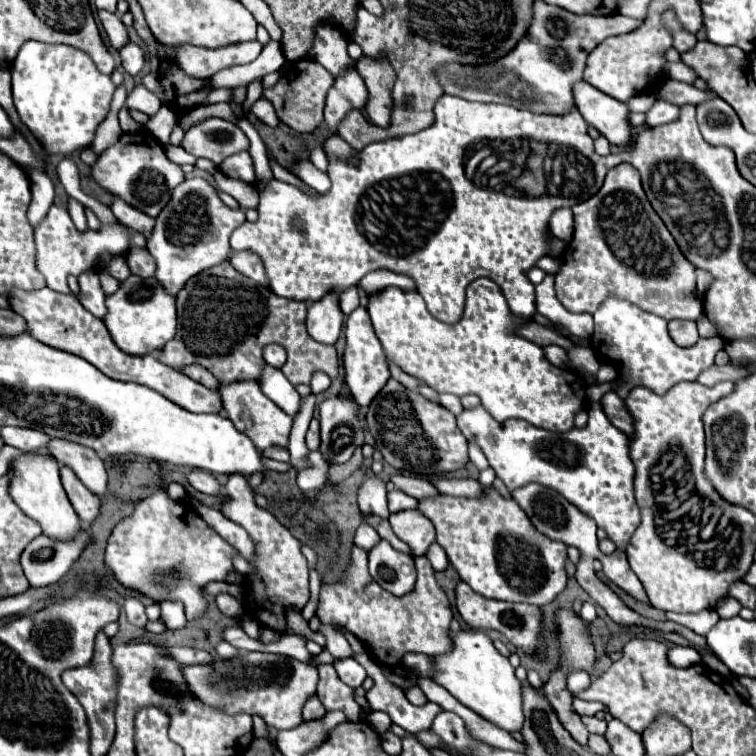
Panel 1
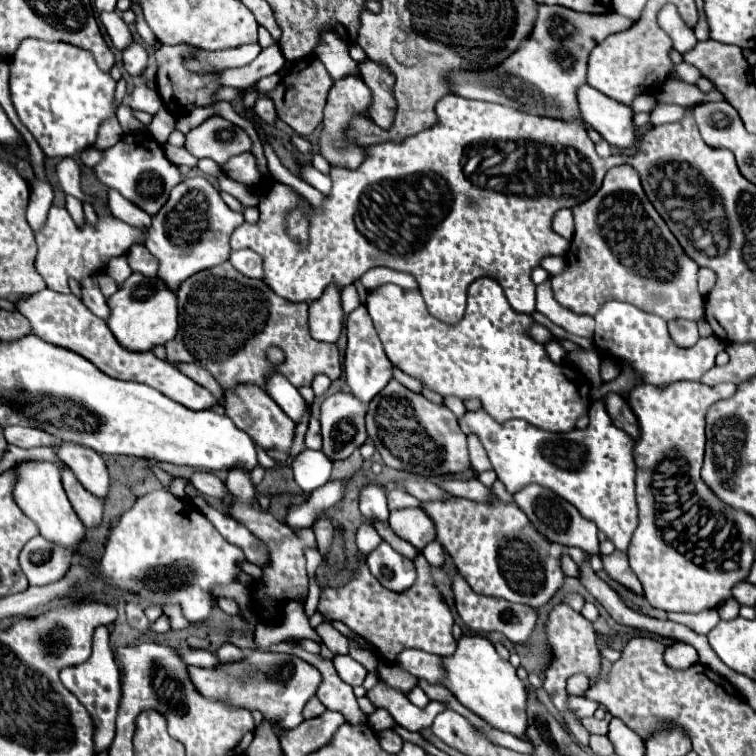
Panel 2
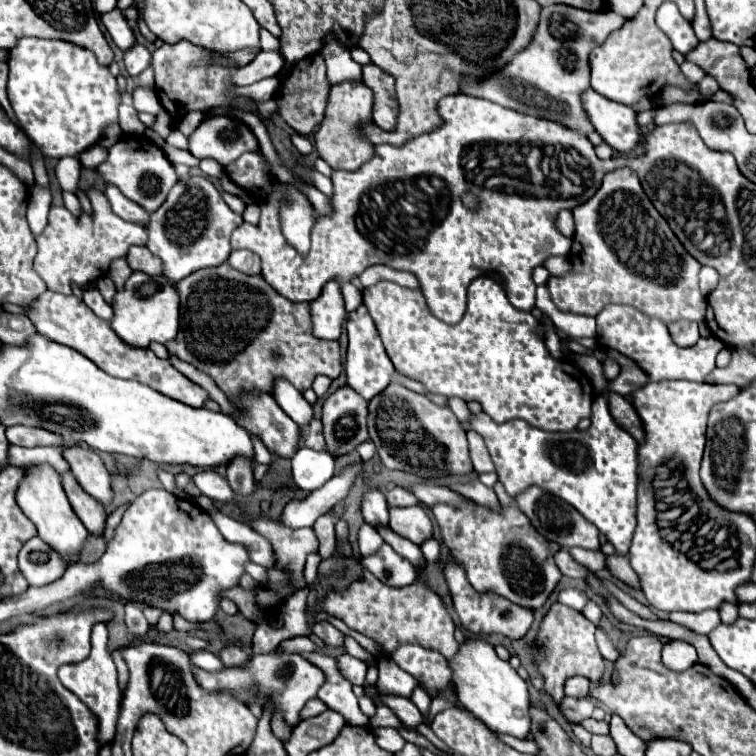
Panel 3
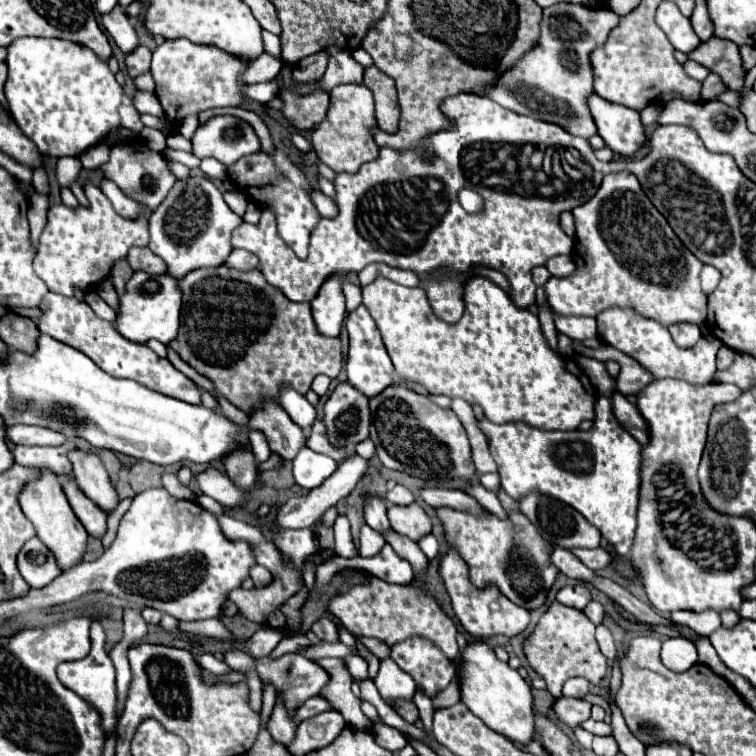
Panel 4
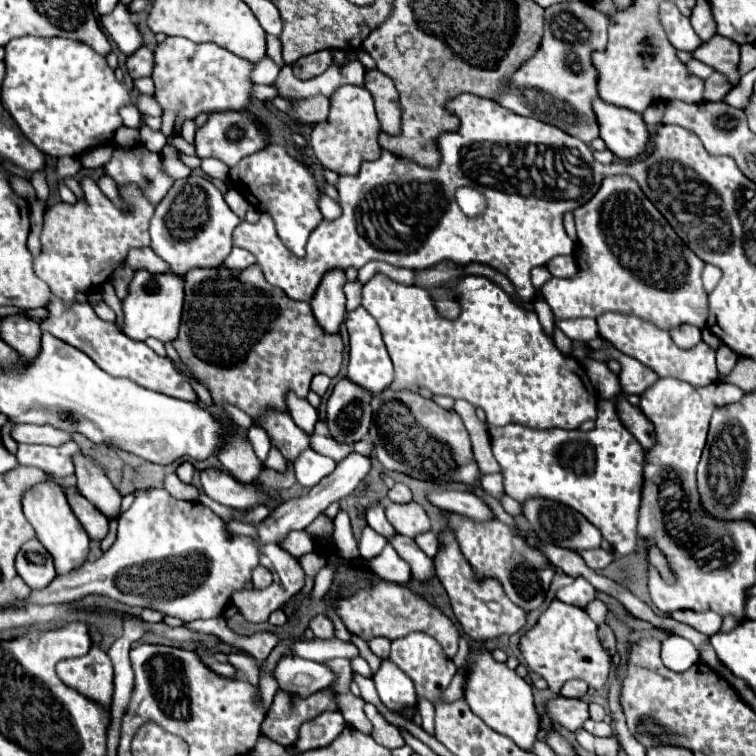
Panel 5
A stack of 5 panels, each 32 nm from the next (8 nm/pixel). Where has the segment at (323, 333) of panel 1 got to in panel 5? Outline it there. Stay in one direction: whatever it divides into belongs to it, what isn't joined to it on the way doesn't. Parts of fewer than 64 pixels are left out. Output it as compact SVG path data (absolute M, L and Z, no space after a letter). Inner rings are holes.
M330 270L326 278L322 278L322 286L314 292L310 306L318 324L328 332L338 332L344 316L346 316L346 296L342 286L346 284L346 276L342 270Z

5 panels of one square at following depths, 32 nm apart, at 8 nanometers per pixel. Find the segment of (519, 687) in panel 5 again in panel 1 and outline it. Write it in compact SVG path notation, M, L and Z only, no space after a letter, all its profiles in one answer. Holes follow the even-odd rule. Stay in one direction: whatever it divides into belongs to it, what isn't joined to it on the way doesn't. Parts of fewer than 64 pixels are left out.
M462 630L452 634L454 650L436 658L436 682L464 706L506 732L522 732L522 682L516 678L508 658L500 656L484 632Z

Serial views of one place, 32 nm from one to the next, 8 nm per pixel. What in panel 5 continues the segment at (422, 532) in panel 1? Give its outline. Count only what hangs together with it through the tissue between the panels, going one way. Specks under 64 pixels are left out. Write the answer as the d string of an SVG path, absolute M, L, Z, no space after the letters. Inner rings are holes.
M386 502L384 510L386 510L388 522L396 528L398 534L416 536L418 532L430 530L430 520L428 520L426 512L422 510L422 506L416 502L408 502L408 504Z

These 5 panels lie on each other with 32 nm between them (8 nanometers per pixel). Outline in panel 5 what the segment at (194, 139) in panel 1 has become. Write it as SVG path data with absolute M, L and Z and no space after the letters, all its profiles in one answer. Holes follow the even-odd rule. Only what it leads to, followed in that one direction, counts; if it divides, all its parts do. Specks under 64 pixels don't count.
M216 112L208 116L208 122L196 130L196 152L200 158L218 158L230 168L236 166L244 156L250 156L262 148L266 148L270 142L270 128L260 118L252 116L250 112Z

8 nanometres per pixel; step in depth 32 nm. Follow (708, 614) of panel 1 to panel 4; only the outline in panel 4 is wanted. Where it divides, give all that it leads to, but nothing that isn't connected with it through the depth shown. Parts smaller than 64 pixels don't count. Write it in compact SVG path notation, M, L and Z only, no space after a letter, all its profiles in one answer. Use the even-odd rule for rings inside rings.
M680 610L680 612L672 612L670 620L674 620L676 624L690 626L692 630L696 630L702 636L710 636L720 626L720 614L714 612L714 610L706 610L706 612L700 612L700 614L698 612Z

